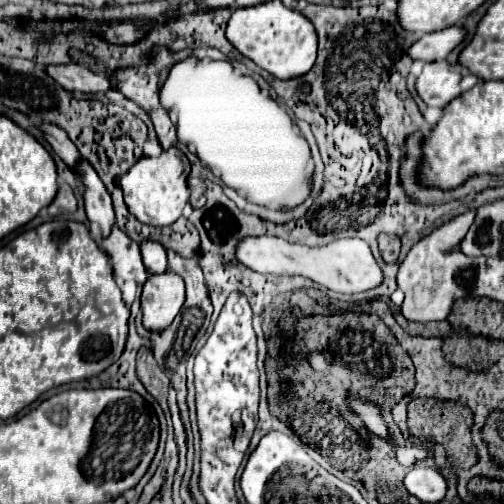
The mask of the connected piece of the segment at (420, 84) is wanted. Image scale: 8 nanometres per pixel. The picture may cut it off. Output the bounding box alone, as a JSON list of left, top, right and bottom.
[416,60,462,108]

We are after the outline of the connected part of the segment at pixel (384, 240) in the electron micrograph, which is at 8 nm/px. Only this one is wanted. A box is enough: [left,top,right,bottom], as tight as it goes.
[378,234,400,262]

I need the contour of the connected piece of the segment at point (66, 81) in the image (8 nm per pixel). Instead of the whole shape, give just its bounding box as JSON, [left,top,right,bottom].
[48,64,112,96]

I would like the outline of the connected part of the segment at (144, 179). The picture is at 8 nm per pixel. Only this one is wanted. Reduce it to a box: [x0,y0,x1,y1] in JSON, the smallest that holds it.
[120,148,190,226]

